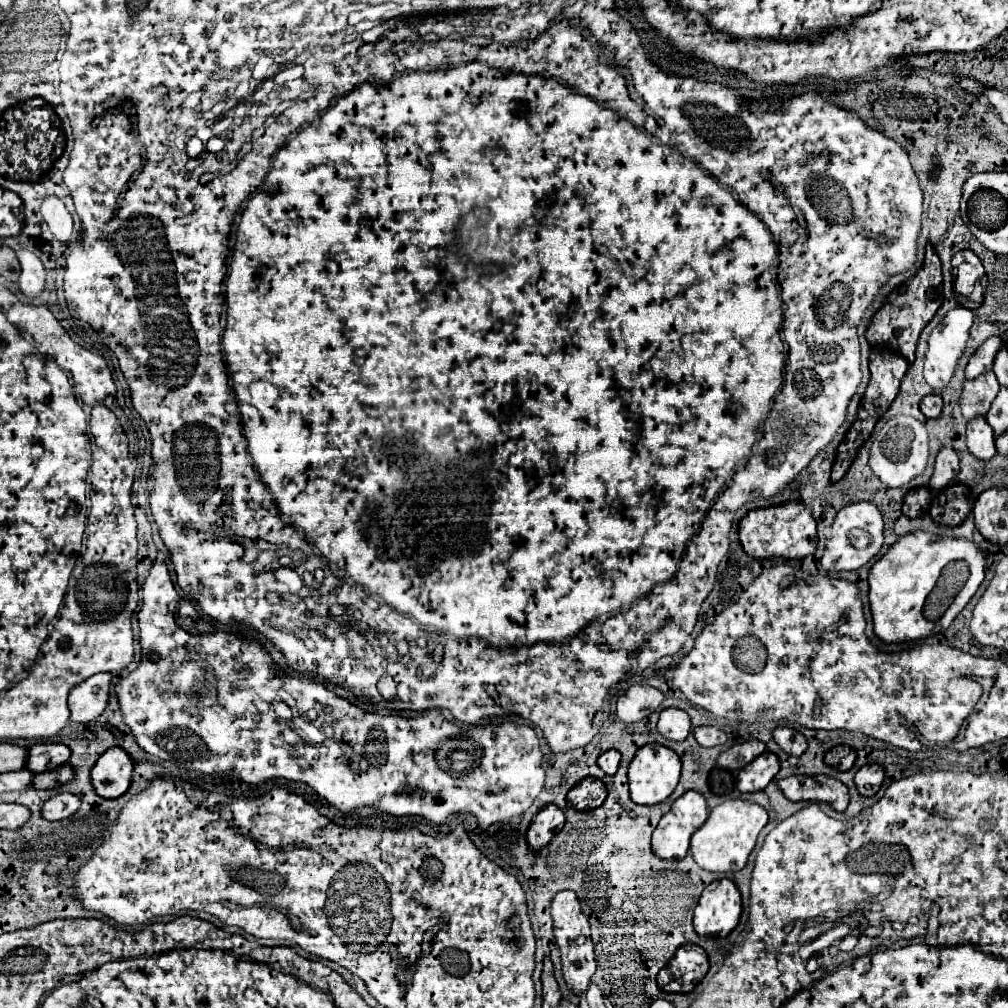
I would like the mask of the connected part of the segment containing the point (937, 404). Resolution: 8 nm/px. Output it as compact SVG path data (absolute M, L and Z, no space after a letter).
M928 395L928 397L924 397L922 403L920 403L920 411L922 411L928 419L936 419L936 417L942 413L942 407L944 407L944 403L942 403L942 397L940 397L940 395Z

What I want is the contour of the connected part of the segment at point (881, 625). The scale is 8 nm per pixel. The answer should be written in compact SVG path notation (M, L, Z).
M916 531L900 537L882 559L878 559L870 569L870 611L874 621L874 633L884 643L902 643L902 641L918 641L930 637L944 627L938 623L930 623L922 615L922 605L930 591L934 589L940 571L950 561L966 561L970 573L984 571L984 553L968 539L942 539L930 535L926 531Z

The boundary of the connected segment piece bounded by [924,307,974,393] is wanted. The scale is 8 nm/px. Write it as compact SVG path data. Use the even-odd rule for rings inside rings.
M956 307L946 313L928 339L928 351L924 361L924 379L934 389L934 393L942 393L942 389L950 383L956 363L966 349L970 327L974 321L974 313L966 307Z

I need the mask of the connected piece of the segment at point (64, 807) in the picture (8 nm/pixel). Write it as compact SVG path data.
M60 793L60 795L52 797L52 799L48 799L44 803L44 809L42 809L44 819L62 821L62 819L74 815L78 811L78 807L80 807L74 801L76 801L76 795L72 795L72 793Z

